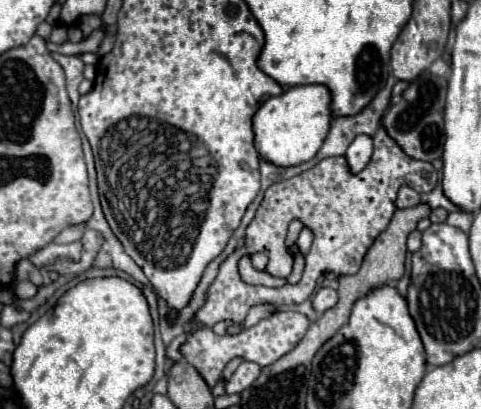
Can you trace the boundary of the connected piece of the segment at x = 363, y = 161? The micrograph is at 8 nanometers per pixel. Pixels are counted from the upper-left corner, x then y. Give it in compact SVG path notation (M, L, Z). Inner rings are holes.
M358 135L358 139L354 139L354 143L346 151L350 173L360 173L368 165L370 155L372 155L372 139L368 135Z

